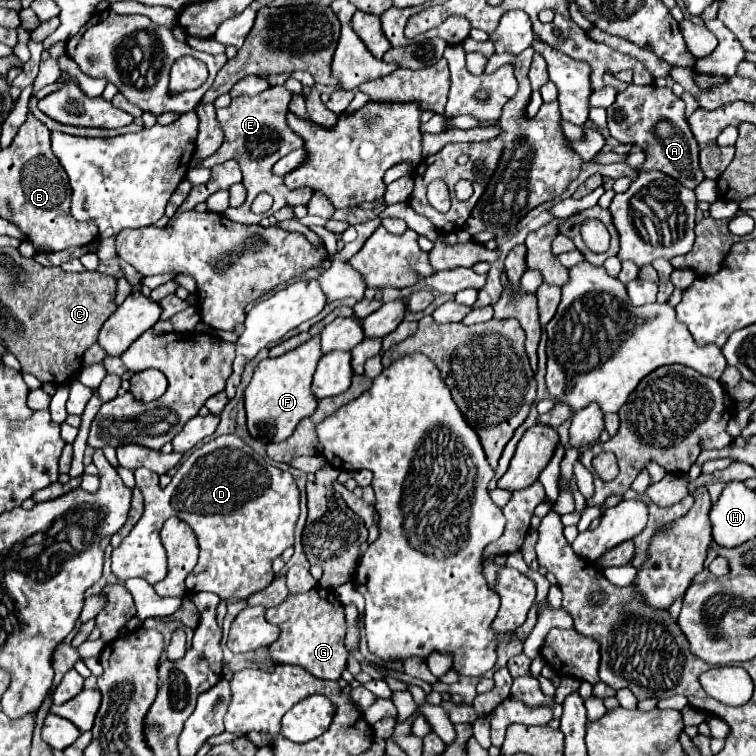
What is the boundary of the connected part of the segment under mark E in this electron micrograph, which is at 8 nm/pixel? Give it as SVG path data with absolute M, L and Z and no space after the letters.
M270 86L258 96L238 96L232 98L232 104L228 108L218 108L218 120L224 130L224 144L218 150L218 154L212 154L211 157L203 160L201 166L212 168L217 164L226 162L226 160L236 160L240 164L242 176L244 176L244 186L248 188L248 198L246 198L246 224L260 224L260 216L250 212L252 200L260 192L268 192L274 198L274 206L270 208L268 214L274 214L282 206L306 205L310 200L313 191L310 188L296 188L290 190L284 184L282 176L272 174L272 166L286 156L288 152L304 146L304 140L290 130L286 124L286 106L292 100L292 92L286 86Z

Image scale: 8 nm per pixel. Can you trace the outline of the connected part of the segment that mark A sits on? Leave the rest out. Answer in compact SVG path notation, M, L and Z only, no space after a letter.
M628 86L628 90L620 92L616 102L608 108L608 130L618 142L634 144L644 150L646 160L638 172L658 170L690 190L704 180L698 166L698 142L684 116L684 100L668 86Z

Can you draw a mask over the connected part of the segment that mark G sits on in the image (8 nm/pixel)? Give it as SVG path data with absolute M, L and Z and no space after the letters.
M316 586L314 590L308 590L304 594L288 594L288 598L280 606L266 610L266 620L282 628L280 638L274 642L274 646L268 648L270 658L276 658L282 664L302 666L322 680L338 680L346 670L348 650L344 646L344 608L332 590Z

